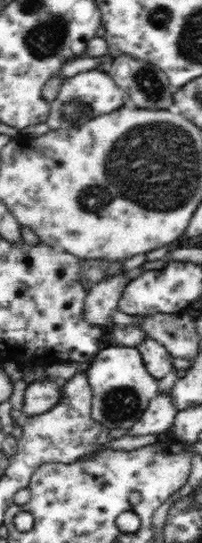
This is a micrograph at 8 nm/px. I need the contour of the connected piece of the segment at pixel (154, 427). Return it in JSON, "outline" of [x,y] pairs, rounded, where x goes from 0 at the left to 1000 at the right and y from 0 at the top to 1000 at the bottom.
{"outline":[[[837,724],[777,726],[708,757],[698,772],[629,790],[629,801],[757,801],[832,796],[866,775],[876,748]]]}

